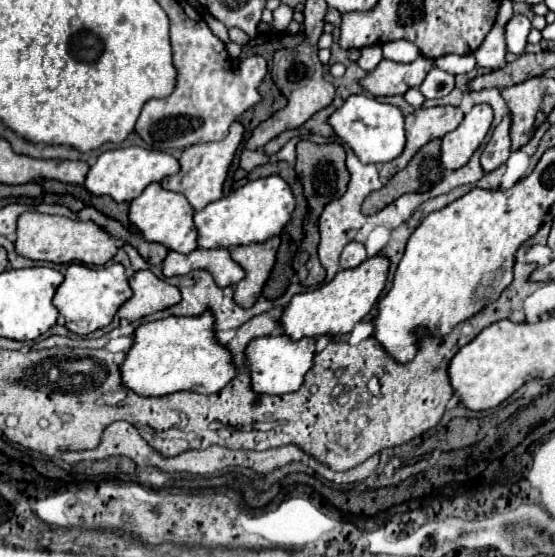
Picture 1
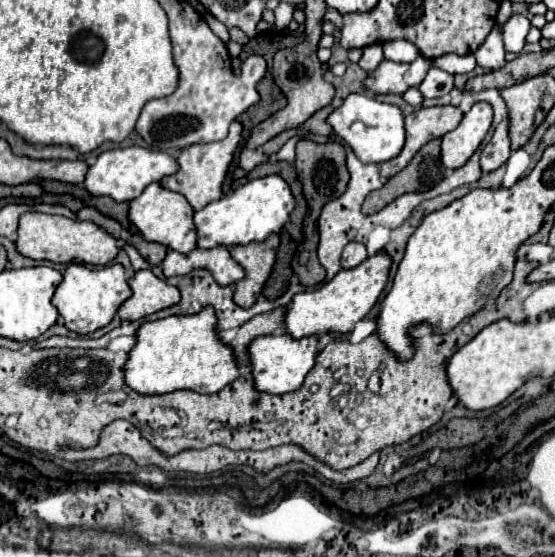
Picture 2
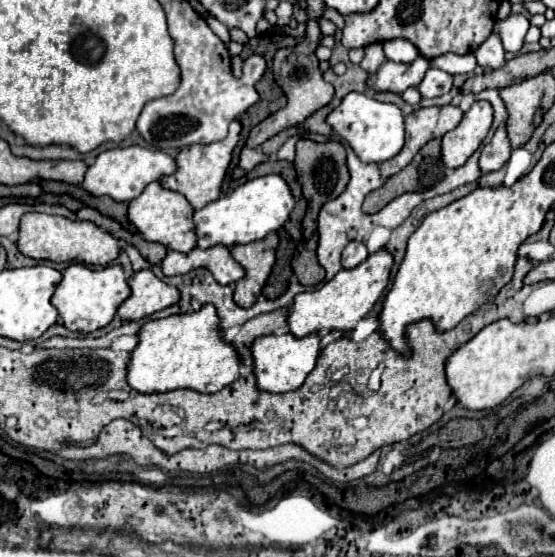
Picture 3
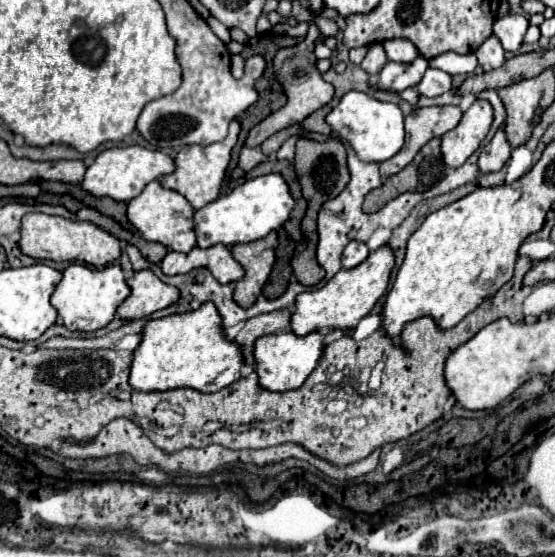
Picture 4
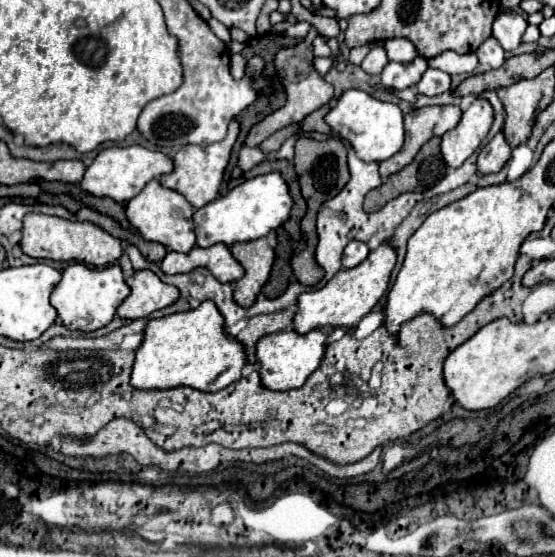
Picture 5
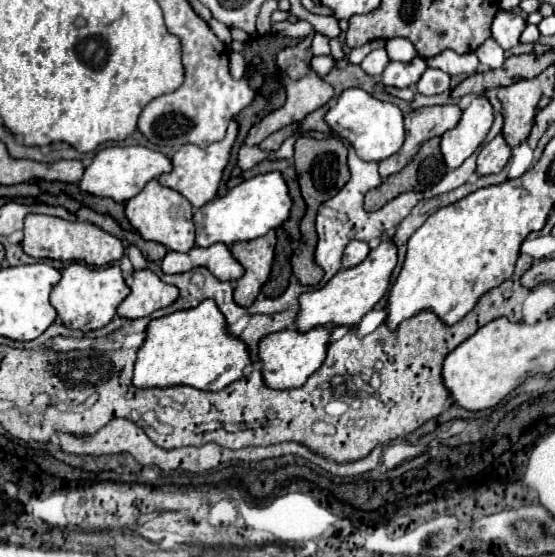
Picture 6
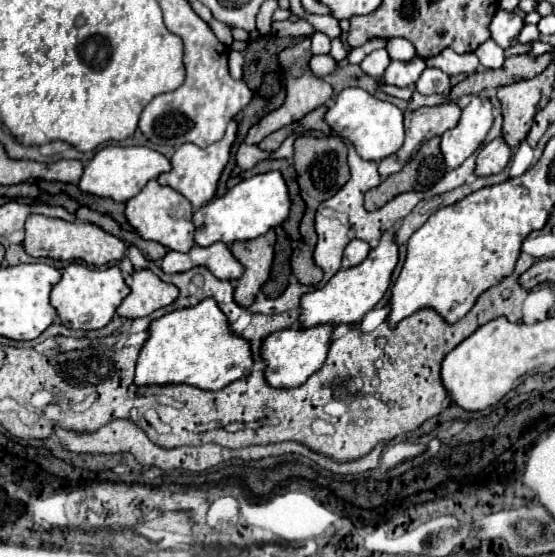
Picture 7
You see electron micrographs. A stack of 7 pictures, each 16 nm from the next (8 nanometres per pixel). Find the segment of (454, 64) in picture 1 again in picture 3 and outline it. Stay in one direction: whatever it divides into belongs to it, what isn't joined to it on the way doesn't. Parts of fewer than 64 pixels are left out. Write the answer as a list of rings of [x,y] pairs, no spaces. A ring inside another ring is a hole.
[[[444,54],[444,56],[438,56],[434,60],[430,60],[430,64],[434,68],[440,68],[448,74],[468,74],[468,72],[474,72],[476,70],[476,58],[474,54],[464,54],[464,56],[458,56],[458,54]]]

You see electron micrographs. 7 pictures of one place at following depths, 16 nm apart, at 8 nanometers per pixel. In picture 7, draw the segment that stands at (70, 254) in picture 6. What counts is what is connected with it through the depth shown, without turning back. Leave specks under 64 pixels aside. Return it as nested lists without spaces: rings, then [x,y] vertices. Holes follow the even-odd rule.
[[[30,214],[24,228],[24,250],[34,258],[52,258],[52,260],[82,260],[92,266],[104,266],[120,260],[126,254],[126,244],[116,236],[104,232],[90,222],[66,222],[60,218],[50,218],[42,214]]]

